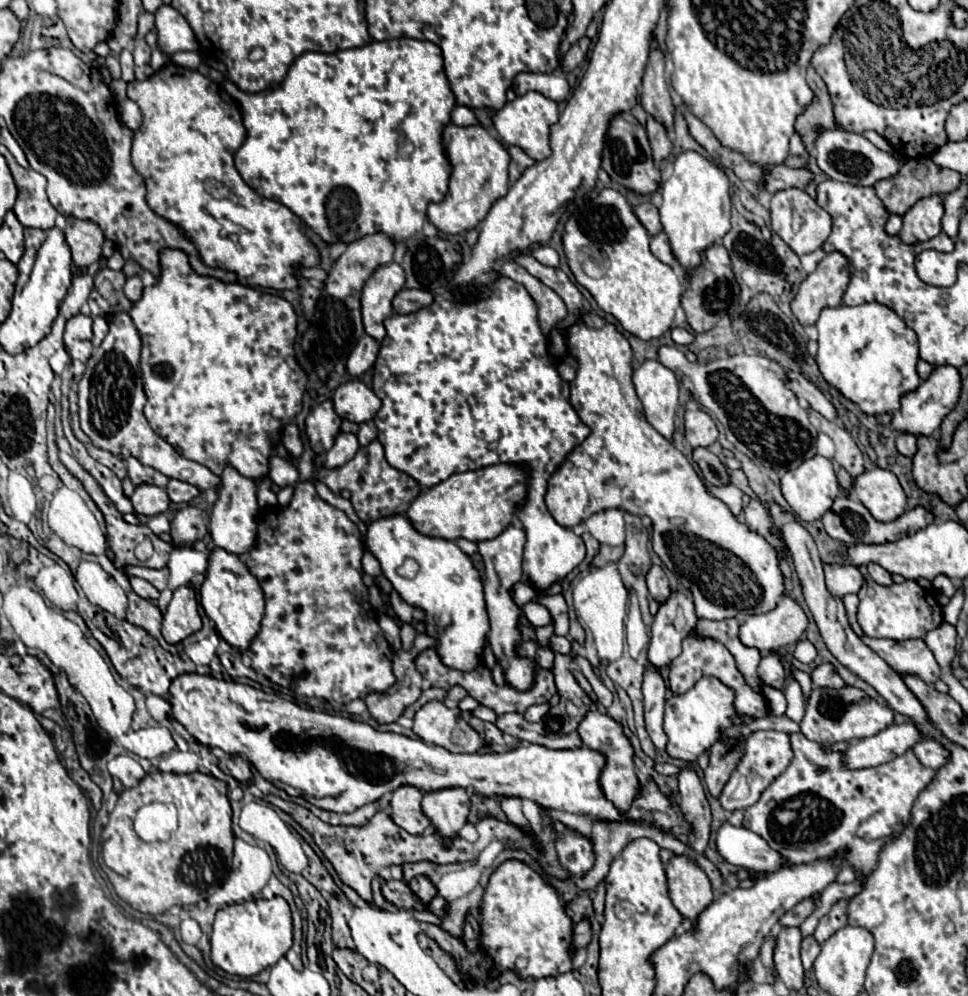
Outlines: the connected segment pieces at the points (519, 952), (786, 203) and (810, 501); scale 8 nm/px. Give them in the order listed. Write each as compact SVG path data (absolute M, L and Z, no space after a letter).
M507 860L503 862L493 874L483 894L481 904L481 946L485 954L493 960L493 968L489 972L489 978L495 980L499 974L513 970L519 974L521 980L527 978L547 978L547 976L559 976L571 970L571 940L573 940L573 926L567 910L561 906L561 900L557 892L527 864L519 860Z
M789 188L779 190L771 200L771 228L793 248L797 256L803 256L823 246L831 234L831 216L805 190Z
M815 456L813 460L805 460L805 464L801 464L793 472L787 472L781 478L781 492L787 500L787 504L793 508L793 512L801 520L805 520L805 522L821 520L825 516L825 512L831 508L833 500L839 496L839 484L837 484L837 478L833 472L833 464L823 456Z

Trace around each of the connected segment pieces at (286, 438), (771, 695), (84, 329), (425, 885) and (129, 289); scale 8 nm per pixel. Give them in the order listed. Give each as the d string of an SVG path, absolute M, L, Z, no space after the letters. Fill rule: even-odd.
M287 424L287 426L283 428L281 444L285 446L285 450L289 452L289 456L291 456L293 460L297 460L297 458L301 456L301 452L303 452L303 442L301 442L297 424Z
M763 686L763 696L765 696L765 702L767 702L769 714L773 714L773 716L783 716L785 714L787 702L785 702L785 696L783 696L781 690Z
M75 316L73 320L69 320L67 328L65 328L65 348L71 356L71 360L79 360L79 362L87 362L91 356L91 318L89 316Z
M417 876L417 878L413 878L411 882L409 882L409 888L411 888L411 892L421 900L421 904L429 904L429 900L437 894L437 890L435 890L435 886L425 878L425 876Z
M133 276L127 280L125 284L125 296L131 300L131 302L137 302L141 298L141 292L143 292L143 282L139 276Z

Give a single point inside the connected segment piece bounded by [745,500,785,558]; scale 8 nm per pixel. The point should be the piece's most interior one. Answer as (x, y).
(756, 515)

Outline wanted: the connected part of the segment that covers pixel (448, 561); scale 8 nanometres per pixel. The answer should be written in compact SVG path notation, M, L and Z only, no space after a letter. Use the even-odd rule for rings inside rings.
M389 516L371 522L367 528L367 546L379 560L383 576L393 584L399 596L409 606L421 608L425 612L423 622L427 634L437 640L435 650L441 662L449 668L467 672L479 668L491 626L483 600L481 576L471 558L451 540L421 536L405 516ZM403 558L413 558L419 564L419 572L411 580L397 574Z

